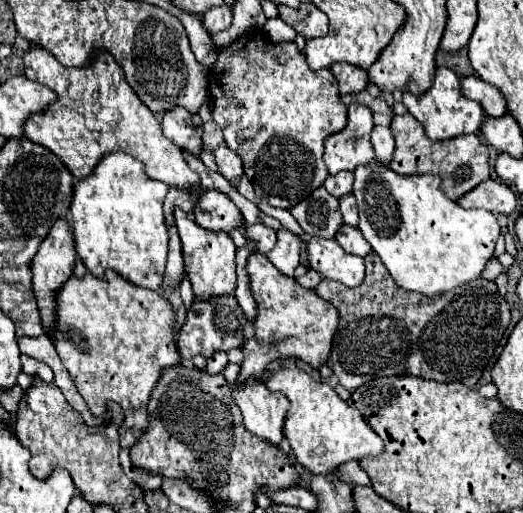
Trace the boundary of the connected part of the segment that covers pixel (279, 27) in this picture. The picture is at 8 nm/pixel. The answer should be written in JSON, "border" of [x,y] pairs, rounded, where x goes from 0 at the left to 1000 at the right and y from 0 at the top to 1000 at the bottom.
{"border":[[[530,31],[530,35],[511,35],[503,58],[507,58],[507,66],[514,70],[518,82],[553,82],[553,78],[560,78],[564,66],[568,66],[568,62],[560,62],[560,58],[553,55],[553,47],[549,47],[545,39],[537,39],[533,31]]]}

